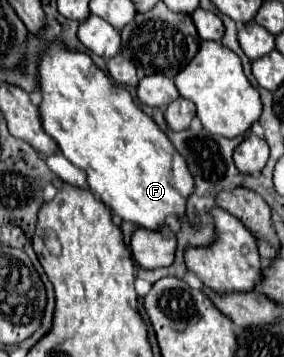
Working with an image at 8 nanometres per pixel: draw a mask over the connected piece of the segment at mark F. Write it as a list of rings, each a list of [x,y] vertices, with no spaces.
[[[50,44],[44,50],[40,62],[40,94],[42,102],[40,116],[46,134],[50,134],[62,154],[78,168],[88,174],[90,190],[100,196],[100,200],[122,220],[132,222],[134,226],[160,230],[168,226],[166,218],[184,218],[188,196],[194,192],[194,178],[184,162],[184,156],[172,146],[168,136],[158,128],[158,124],[144,114],[134,102],[126,88],[114,86],[104,70],[100,70],[88,54],[72,52],[62,44]]]

